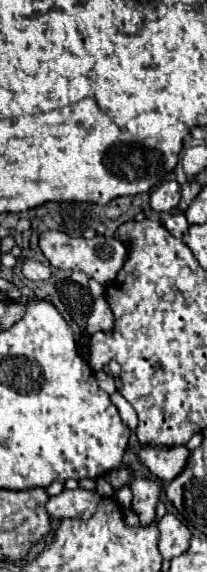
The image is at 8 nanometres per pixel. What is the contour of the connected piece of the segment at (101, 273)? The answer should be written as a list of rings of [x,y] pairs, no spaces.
[[[44,230],[38,238],[38,244],[40,244],[42,254],[48,258],[48,262],[54,268],[70,270],[70,272],[82,270],[88,278],[94,278],[100,284],[112,282],[116,278],[116,274],[122,270],[124,260],[126,260],[126,248],[118,238],[114,238],[112,242],[108,242],[104,236],[94,236],[94,238],[86,240],[86,238],[72,238],[58,230]]]

